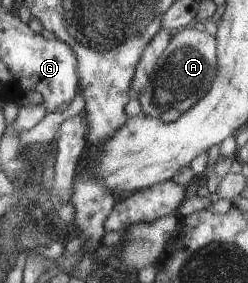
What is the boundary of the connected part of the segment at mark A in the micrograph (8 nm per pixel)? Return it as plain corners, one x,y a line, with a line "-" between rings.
186,27
172,36
172,41
156,63
152,77
152,91
142,97
142,115
158,117
169,109
178,109
183,114
210,89
217,74
218,40
216,35

